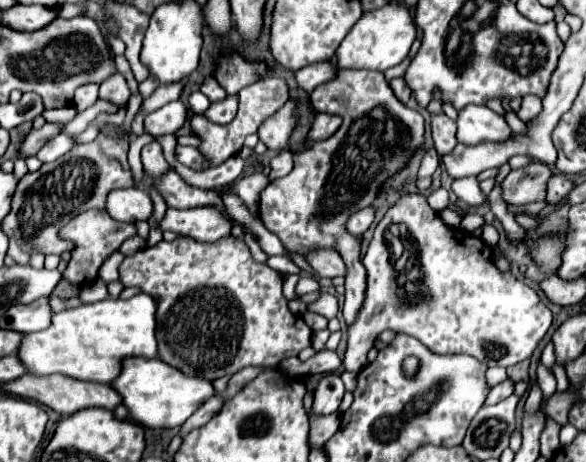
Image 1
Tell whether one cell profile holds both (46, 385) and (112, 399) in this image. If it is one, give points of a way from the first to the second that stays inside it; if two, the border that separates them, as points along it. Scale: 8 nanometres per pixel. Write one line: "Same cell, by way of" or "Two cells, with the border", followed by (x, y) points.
Same cell, by way of (111, 400)

